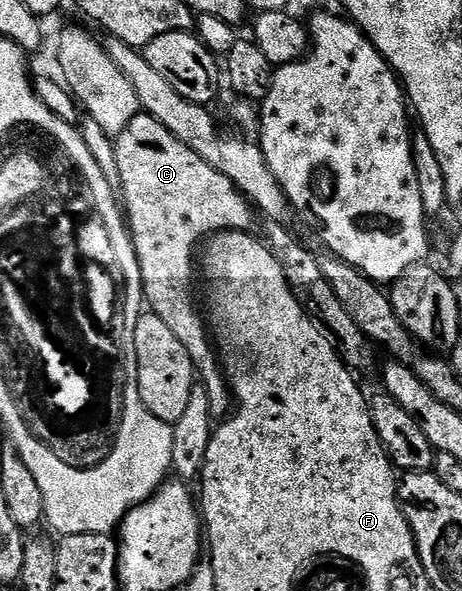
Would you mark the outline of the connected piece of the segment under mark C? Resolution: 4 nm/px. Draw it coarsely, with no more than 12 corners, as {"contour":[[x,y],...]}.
{"contour":[[157,118],[114,142],[150,311],[232,403],[191,293],[197,249],[253,205]]}

